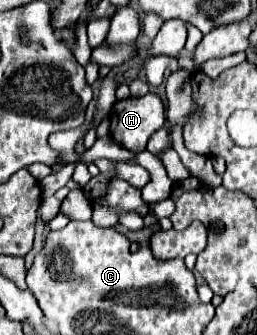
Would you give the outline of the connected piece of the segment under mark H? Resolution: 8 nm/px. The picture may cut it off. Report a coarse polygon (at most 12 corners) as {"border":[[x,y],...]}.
{"border":[[159,95],[115,101],[111,139],[133,153],[165,123]]}

